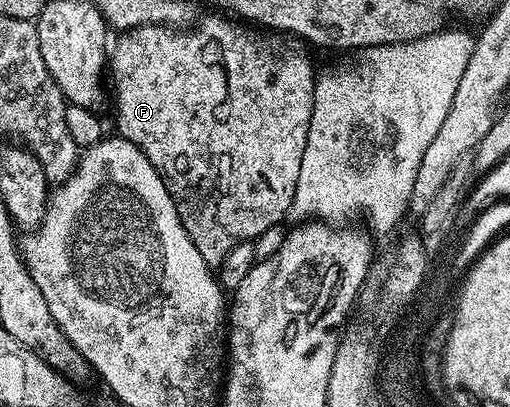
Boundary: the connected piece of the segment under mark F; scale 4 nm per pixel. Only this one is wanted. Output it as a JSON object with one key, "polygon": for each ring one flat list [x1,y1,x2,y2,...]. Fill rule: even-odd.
{"polygon":[[203,16,196,27,171,27,168,25,141,25,138,29,127,29,121,34,118,42,113,42,112,52,108,57,108,67,114,71,114,89,118,92,118,129,117,132,140,151,156,167,156,171,164,179,172,199,176,203,176,211,180,215,180,223,184,223,184,231,196,243,196,251,204,255,211,267,222,264,224,255,232,251,242,241,254,241,268,227,276,227,287,220,292,207,292,195,296,191,296,179,300,179,300,159,304,155,304,143,308,143,308,123,312,119,314,106,314,83,316,68,298,49,286,45,282,53,278,53,278,45,266,37,253,37,247,26,233,25,222,17]]}

